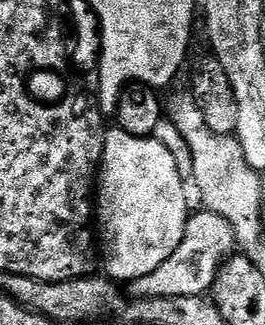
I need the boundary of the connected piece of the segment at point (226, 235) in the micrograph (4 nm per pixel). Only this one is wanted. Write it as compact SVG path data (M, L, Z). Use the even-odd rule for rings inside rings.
M197 210L192 213L185 227L183 234L183 242L179 242L179 246L175 250L175 254L171 254L171 258L167 258L167 262L163 262L163 266L155 266L155 270L151 270L151 274L143 274L143 278L132 281L128 285L127 292L130 297L146 300L147 298L179 298L180 296L205 296L210 291L217 277L217 272L221 265L225 263L227 257L234 251L235 241L233 237L232 227L219 214Z

